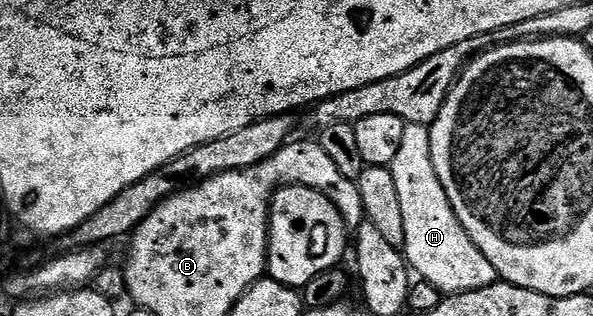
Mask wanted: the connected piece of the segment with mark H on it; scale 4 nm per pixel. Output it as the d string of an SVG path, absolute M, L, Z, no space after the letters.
M405 125L402 135L402 147L398 147L398 155L394 155L391 166L394 175L394 187L398 187L398 200L402 202L402 223L406 226L406 243L403 254L410 266L411 272L417 278L429 281L436 289L441 289L441 294L451 295L478 291L482 287L496 284L496 268L482 255L480 248L470 239L466 227L454 215L454 207L450 207L450 199L434 171L432 152L430 151L430 129L426 125Z

